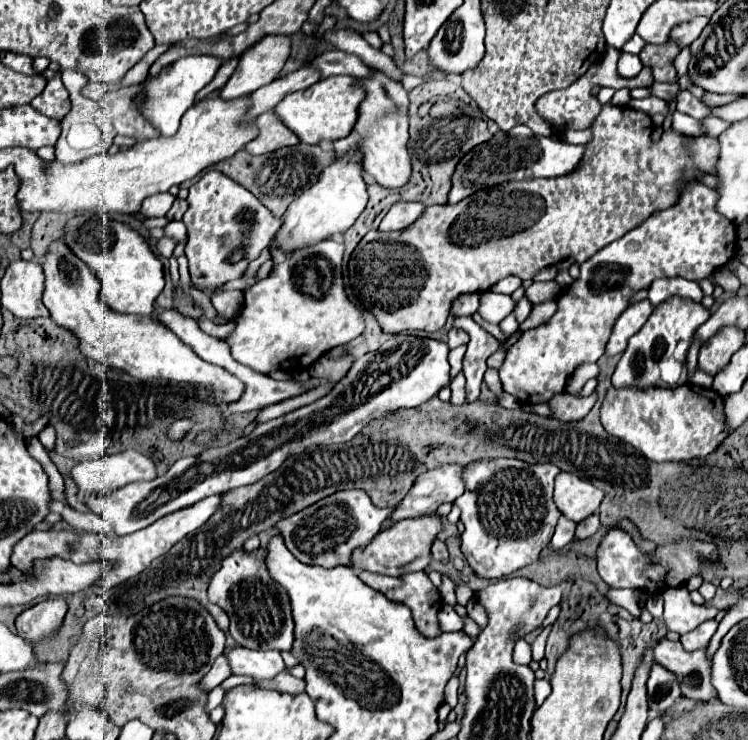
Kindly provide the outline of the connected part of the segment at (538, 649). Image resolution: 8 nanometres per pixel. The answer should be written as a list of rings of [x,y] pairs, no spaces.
[[[547,625],[541,633],[539,633],[539,637],[533,641],[533,659],[535,661],[541,661],[543,659],[543,653],[545,653],[545,641],[547,641],[547,637],[549,637],[549,631],[551,631],[551,625]]]

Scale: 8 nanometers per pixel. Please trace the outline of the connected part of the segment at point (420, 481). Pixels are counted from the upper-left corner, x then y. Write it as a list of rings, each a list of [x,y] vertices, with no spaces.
[[[445,465],[443,469],[433,469],[417,477],[413,489],[391,513],[391,521],[415,519],[421,515],[431,515],[443,503],[453,503],[463,495],[465,485],[461,481],[461,465]]]

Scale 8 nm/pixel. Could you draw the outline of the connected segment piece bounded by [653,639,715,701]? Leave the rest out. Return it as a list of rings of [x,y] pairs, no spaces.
[[[661,639],[653,647],[653,657],[659,665],[677,673],[681,681],[685,681],[685,685],[681,685],[685,697],[703,699],[703,701],[715,697],[715,689],[709,683],[711,663],[705,657],[705,649],[697,649],[689,653],[683,649],[679,641]]]

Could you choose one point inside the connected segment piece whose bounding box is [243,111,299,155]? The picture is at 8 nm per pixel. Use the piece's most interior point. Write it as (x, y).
(273, 134)

